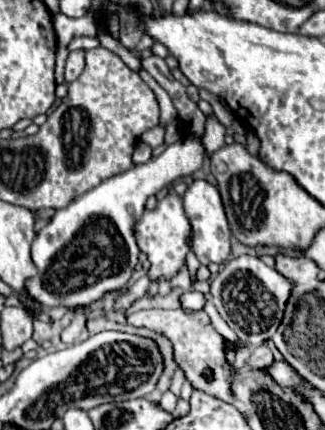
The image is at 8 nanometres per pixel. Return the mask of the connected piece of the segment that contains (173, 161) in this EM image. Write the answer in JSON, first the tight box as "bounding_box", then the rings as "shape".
{"bounding_box":[25,135,207,309],"shape":[[[187,135],[147,163],[101,181],[95,189],[75,197],[67,207],[57,209],[31,243],[31,259],[37,273],[25,281],[27,293],[47,309],[59,305],[77,309],[89,307],[105,295],[123,289],[141,255],[135,239],[135,223],[143,215],[147,199],[173,181],[193,175],[205,157],[207,151],[201,137]]]}

